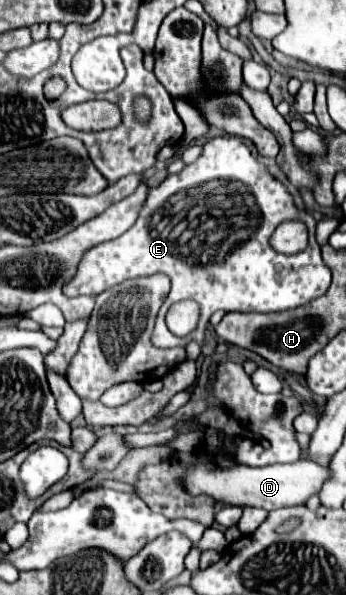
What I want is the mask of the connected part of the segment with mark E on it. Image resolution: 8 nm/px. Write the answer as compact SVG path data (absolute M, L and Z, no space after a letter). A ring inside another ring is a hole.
M237 135L208 139L194 163L186 165L176 175L168 175L158 187L150 187L150 197L146 197L138 221L122 237L94 245L94 249L82 255L78 273L66 281L62 291L68 297L98 295L124 279L150 273L168 275L172 291L158 313L152 333L152 343L164 349L186 347L194 339L202 343L208 319L218 309L276 313L296 309L322 297L330 287L330 269L324 265L320 245L314 237L316 221L306 211L294 207L286 187L256 161L250 149ZM184 213L194 215L190 217L192 221L182 221ZM292 219L310 223L310 243L304 251L294 255L276 253L268 239L282 221ZM172 299L192 299L200 305L198 325L184 337L172 335L164 323Z

